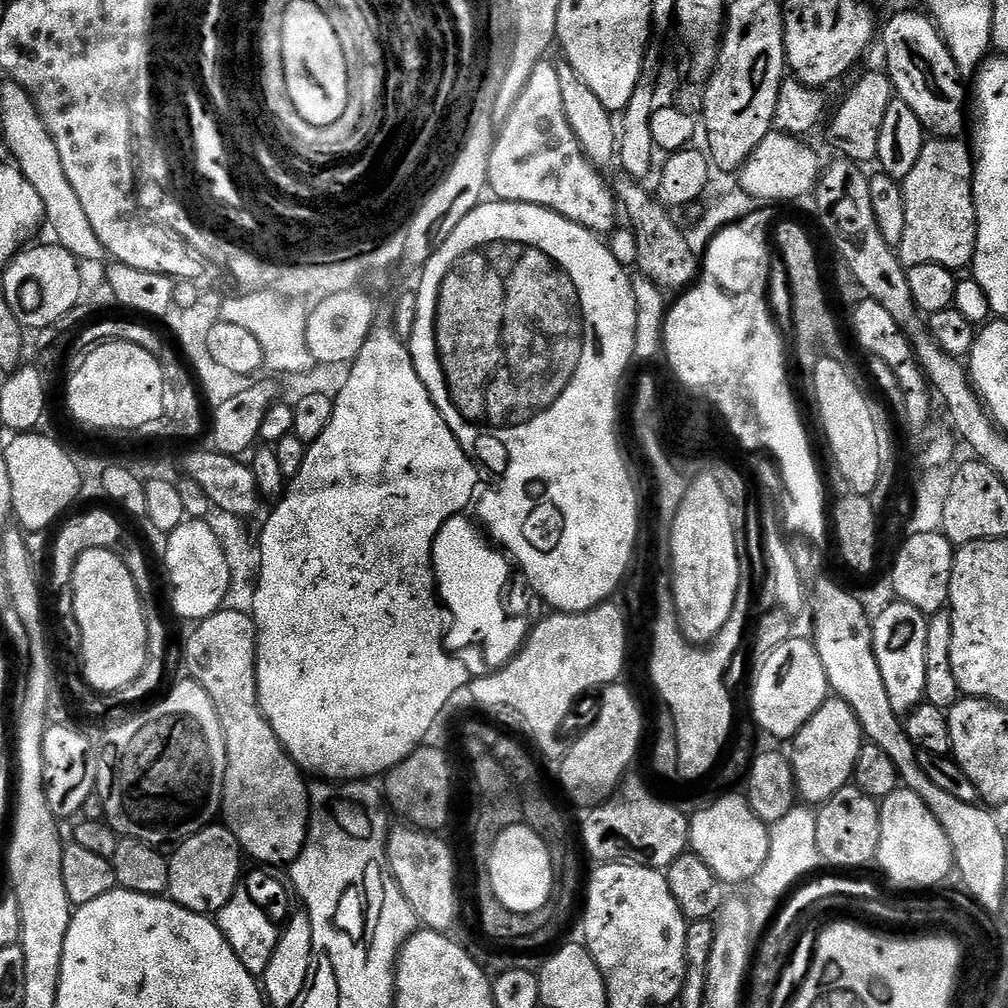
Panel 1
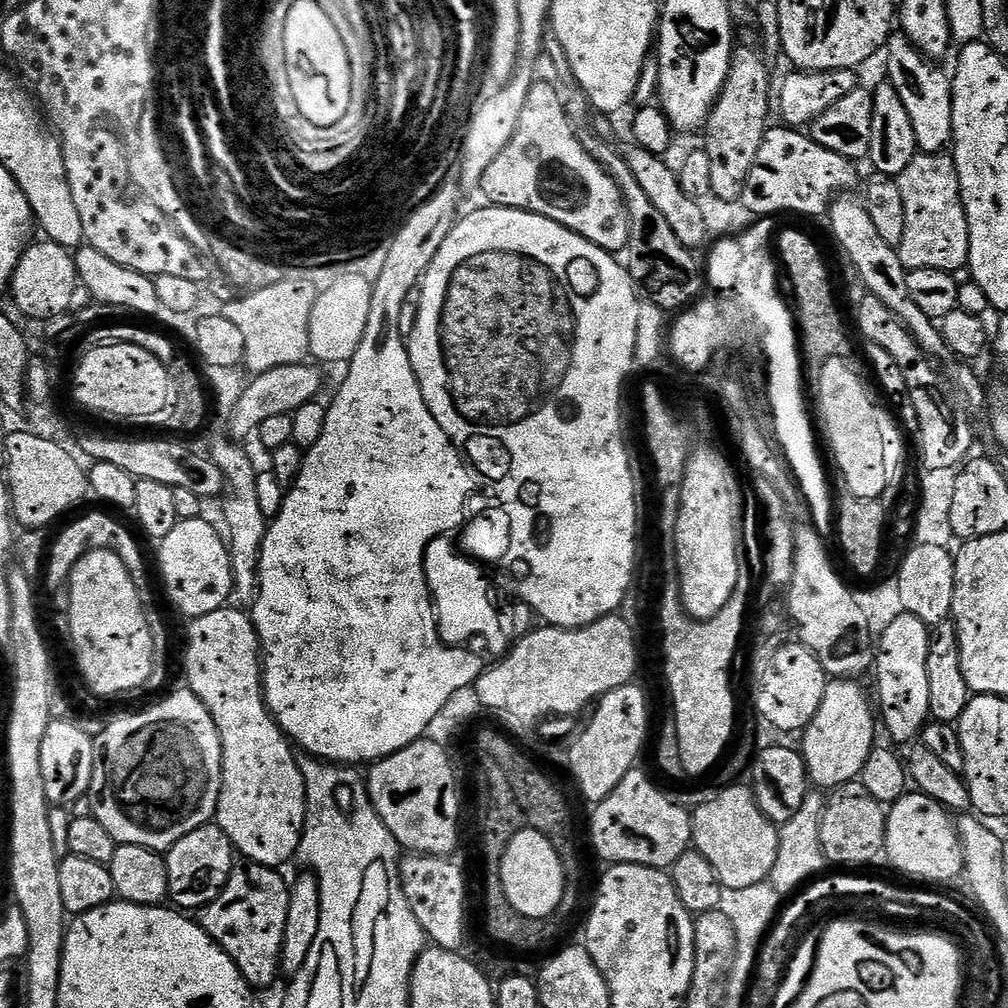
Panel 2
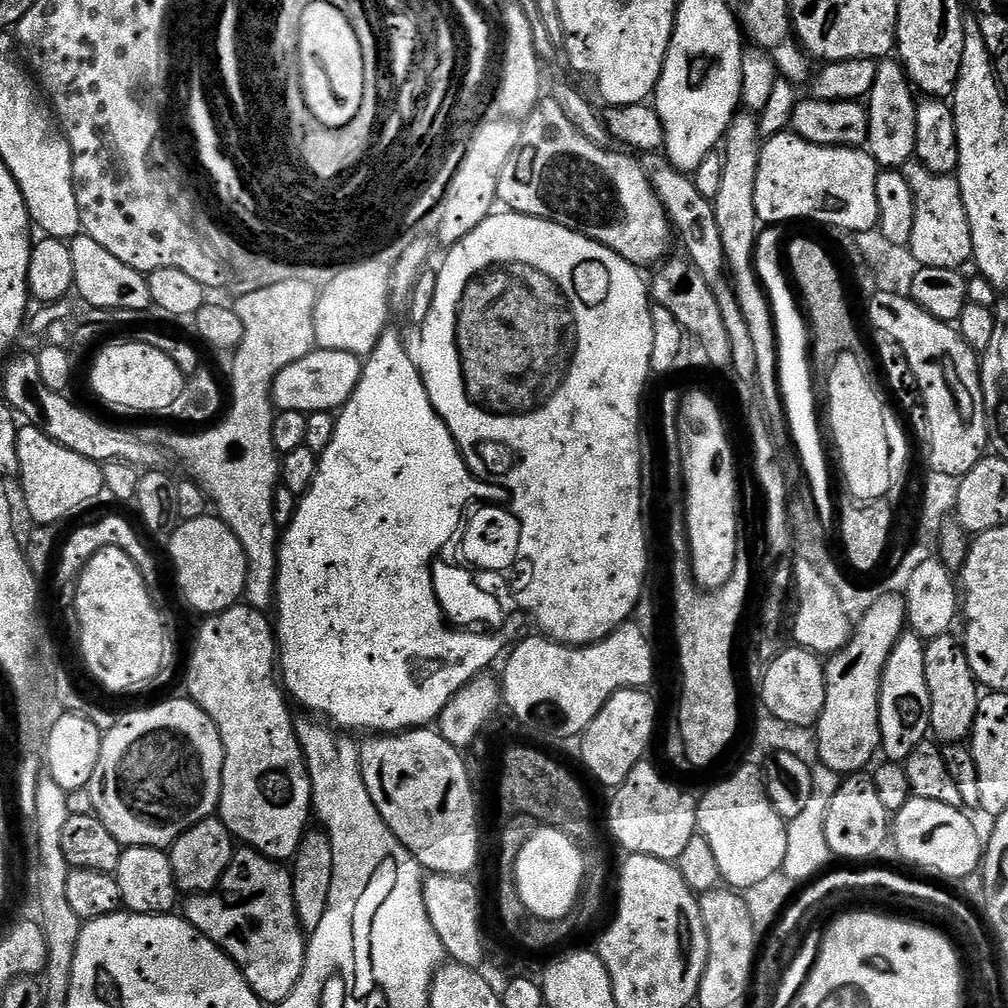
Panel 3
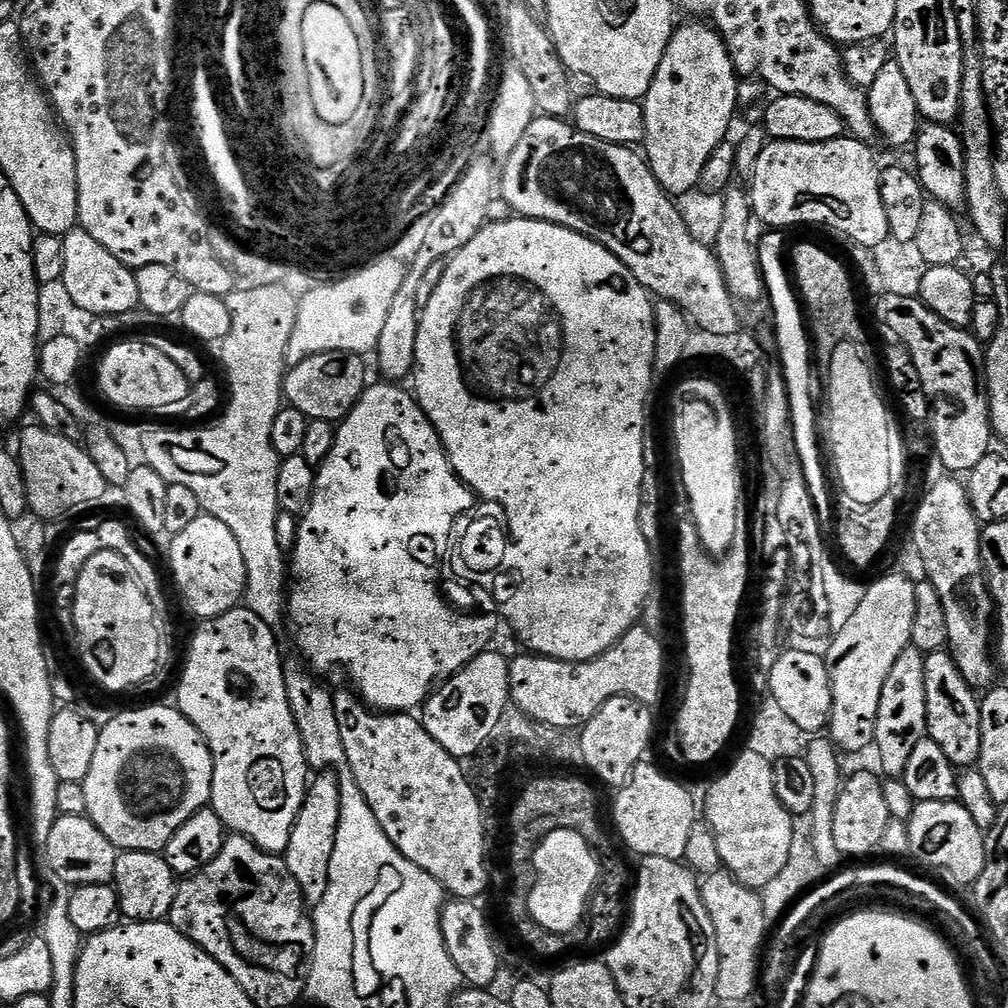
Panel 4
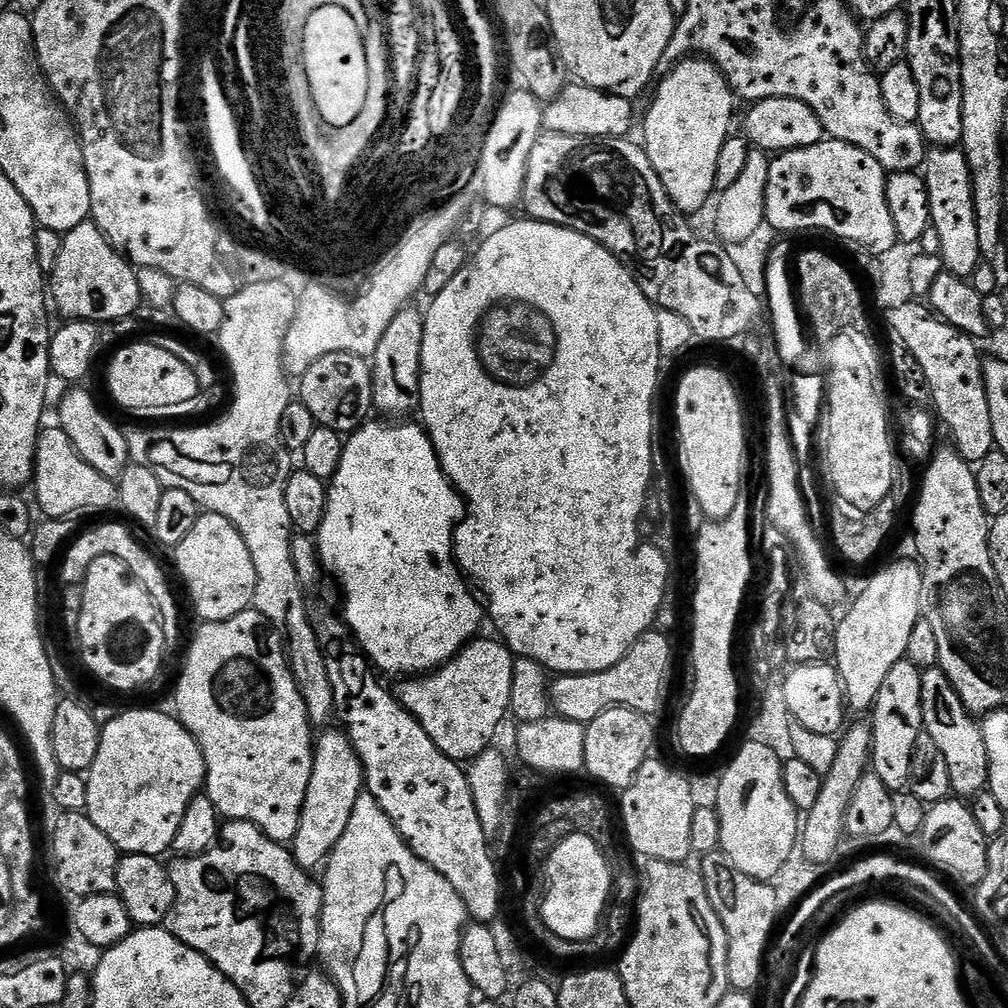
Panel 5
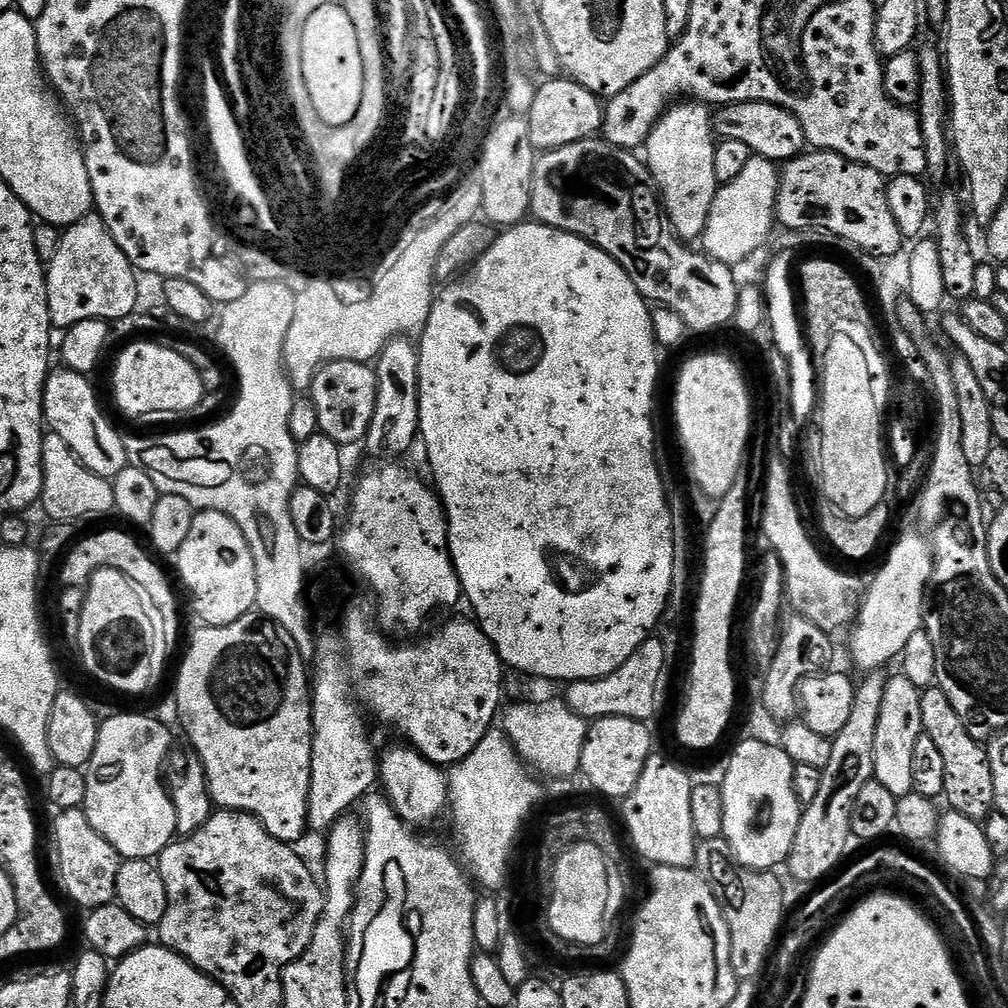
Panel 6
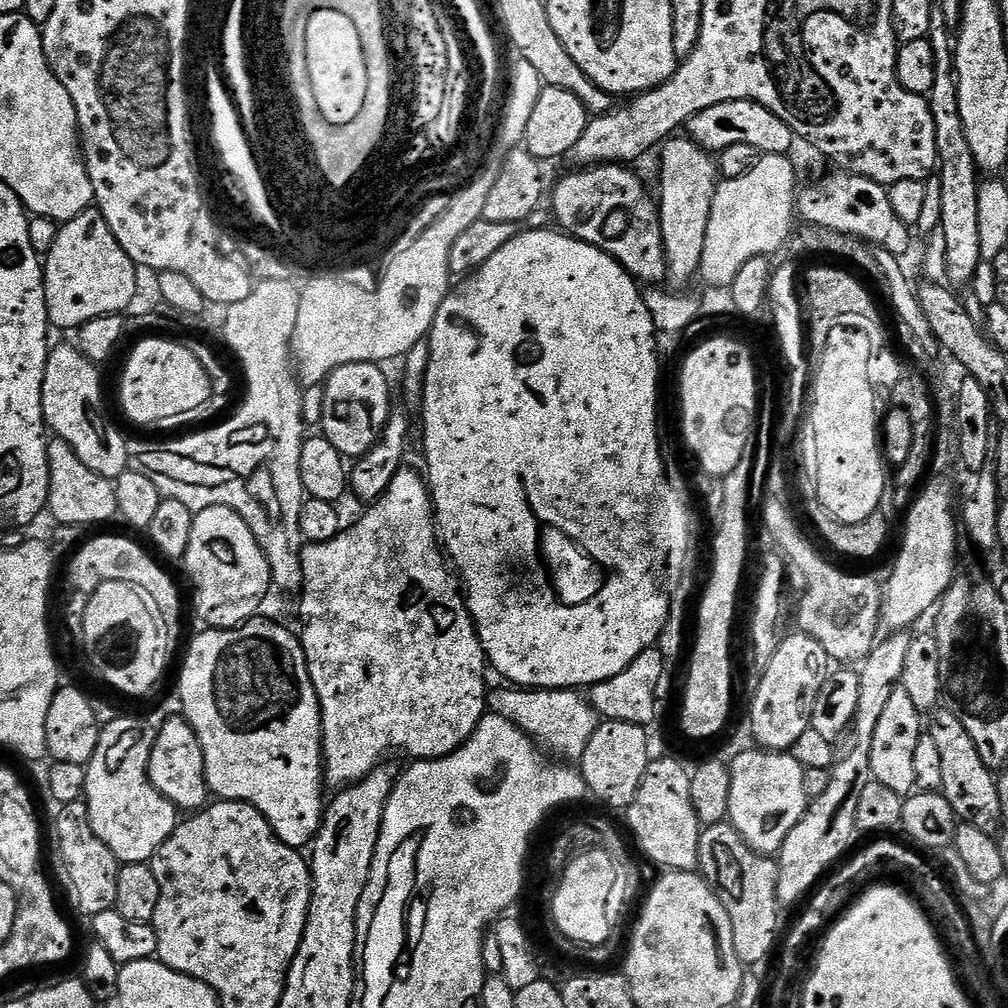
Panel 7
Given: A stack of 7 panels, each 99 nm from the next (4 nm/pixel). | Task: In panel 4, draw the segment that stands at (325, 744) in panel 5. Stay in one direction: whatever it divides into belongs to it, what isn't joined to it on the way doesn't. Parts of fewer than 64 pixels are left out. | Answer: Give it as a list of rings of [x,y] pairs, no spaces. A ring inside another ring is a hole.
[[[320,774],[311,781],[304,793],[304,801],[298,810],[298,818],[290,830],[290,842],[282,854],[291,877],[298,882],[305,903],[320,904],[329,888],[330,858],[334,854],[334,842],[340,821],[340,782],[335,775]]]

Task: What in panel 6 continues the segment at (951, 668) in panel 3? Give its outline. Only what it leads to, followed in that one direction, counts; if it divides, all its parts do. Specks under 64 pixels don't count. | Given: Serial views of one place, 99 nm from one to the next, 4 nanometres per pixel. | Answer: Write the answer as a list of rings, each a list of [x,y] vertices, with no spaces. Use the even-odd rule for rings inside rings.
[[[933,686],[923,689],[920,701],[924,735],[934,741],[934,746],[938,746],[942,754],[942,763],[946,766],[943,799],[948,800],[947,807],[971,820],[986,821],[993,813],[996,802],[994,774],[990,772],[987,747],[969,734],[962,718],[958,718],[958,713],[954,711],[954,706],[950,706],[950,698],[946,698],[946,694],[942,694],[940,688]]]

